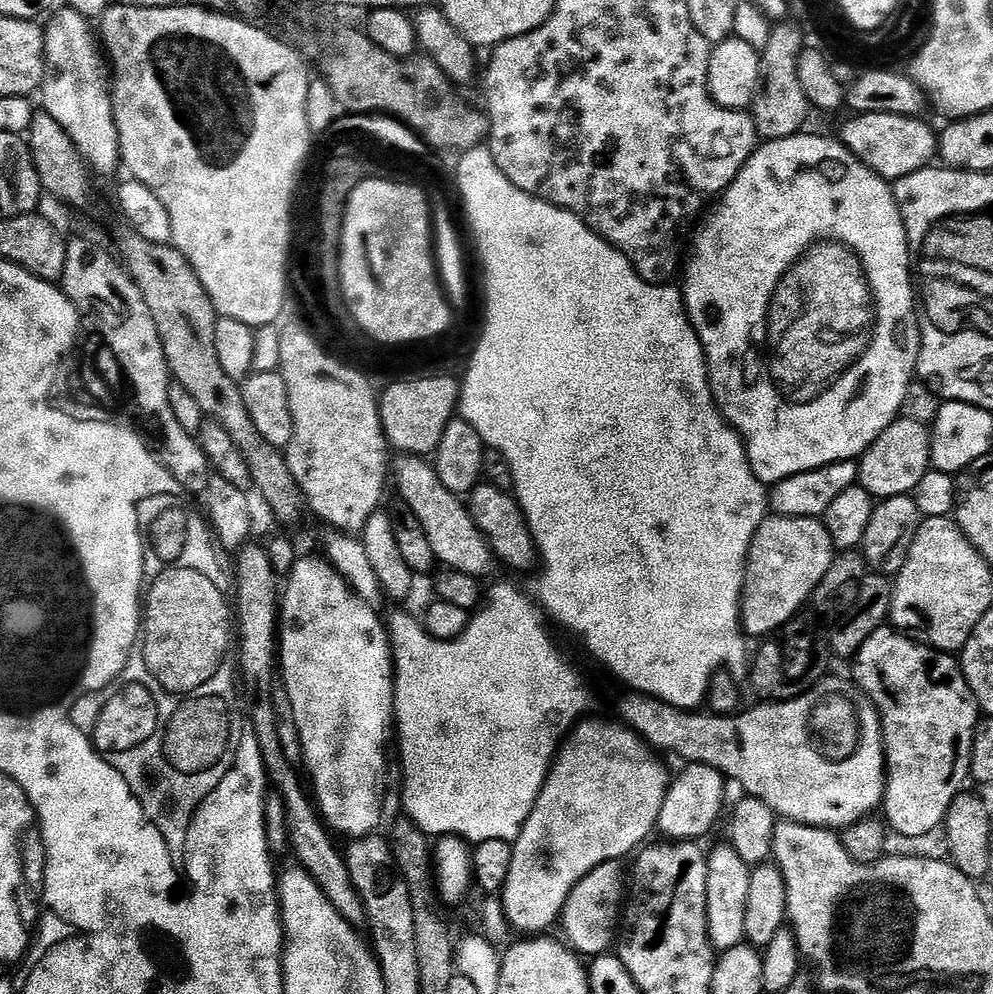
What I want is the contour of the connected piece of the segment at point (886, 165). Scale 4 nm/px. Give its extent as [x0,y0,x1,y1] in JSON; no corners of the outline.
[838,113,938,182]

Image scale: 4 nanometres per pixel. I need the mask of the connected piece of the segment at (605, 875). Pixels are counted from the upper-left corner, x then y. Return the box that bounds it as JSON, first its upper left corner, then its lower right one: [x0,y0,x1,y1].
[562,860,626,958]

